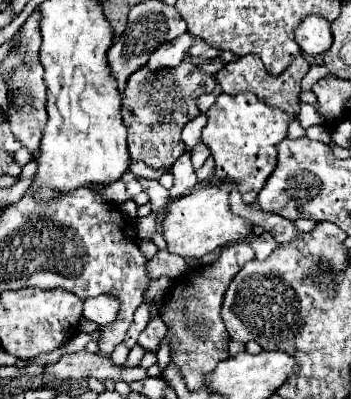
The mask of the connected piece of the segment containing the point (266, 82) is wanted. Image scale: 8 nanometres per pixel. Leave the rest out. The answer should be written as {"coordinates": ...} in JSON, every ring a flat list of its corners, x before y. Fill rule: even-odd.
{"coordinates":[[244,55,244,57,238,57,232,63,226,63,218,71,216,81,218,81,218,85,224,93,236,95,236,93,242,93,242,91,250,91,260,101,264,101,266,105,272,105,274,109,280,109,280,111,288,113,290,117,294,117,300,111,300,81,308,73,308,69,310,69,310,63,304,59,304,55,300,55,292,61,292,65,288,65,288,69,284,73,280,73,278,77,272,77,270,73,266,73,262,61,256,55]]}

